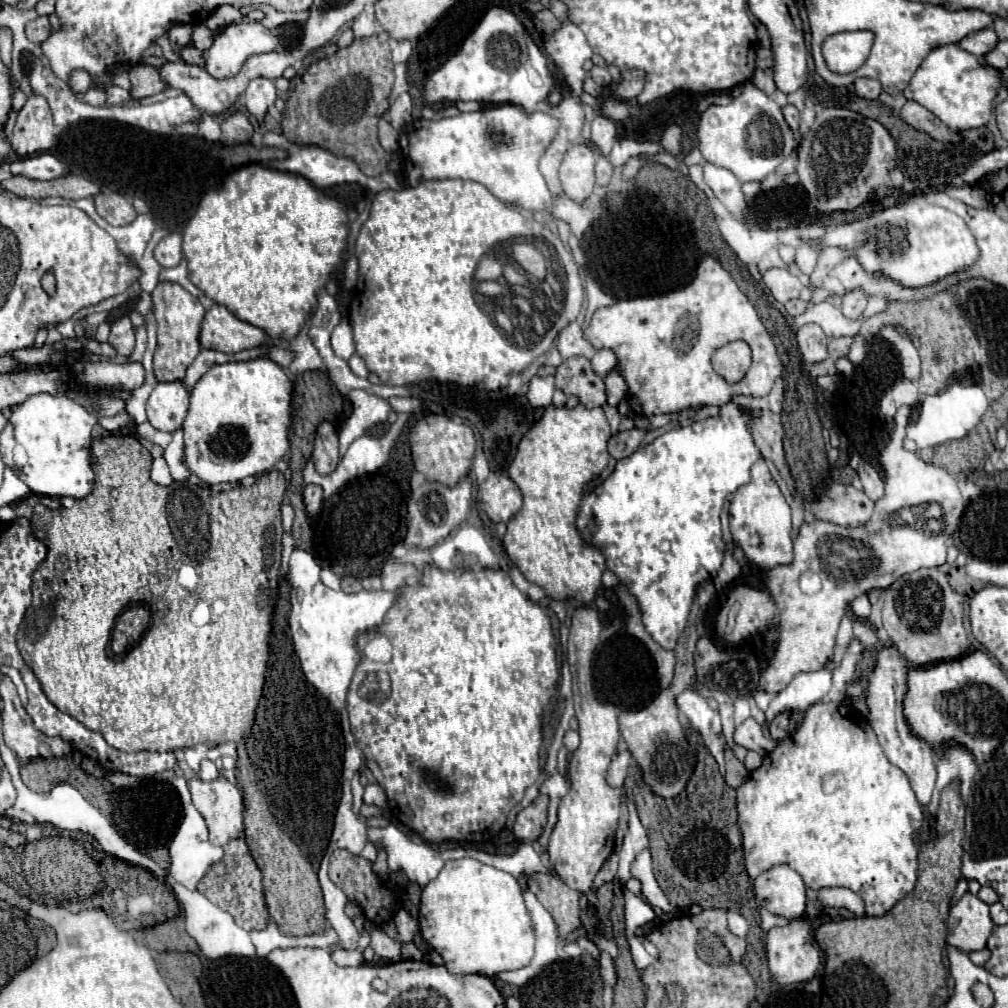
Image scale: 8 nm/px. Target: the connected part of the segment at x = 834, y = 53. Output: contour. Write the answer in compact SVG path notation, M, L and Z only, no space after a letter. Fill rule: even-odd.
M853 31L853 33L837 33L825 39L823 57L827 67L833 73L845 75L853 73L861 63L865 63L871 51L873 33L869 31Z

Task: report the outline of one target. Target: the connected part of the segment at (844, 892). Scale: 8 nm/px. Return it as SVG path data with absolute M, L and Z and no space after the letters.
M827 887L819 891L819 901L825 907L845 907L851 913L855 913L857 917L865 915L865 905L861 901L861 897L845 887Z

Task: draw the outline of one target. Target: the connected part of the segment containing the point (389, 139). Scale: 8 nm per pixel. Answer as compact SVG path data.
M379 119L379 143L385 151L397 151L399 145L397 145L397 139L399 139L399 133L389 125L387 119Z

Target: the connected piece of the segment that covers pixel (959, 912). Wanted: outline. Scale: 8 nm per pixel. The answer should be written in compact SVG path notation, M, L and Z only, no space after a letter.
M965 893L963 899L951 907L947 927L947 945L963 953L985 949L993 929L989 905L977 899L977 895Z

